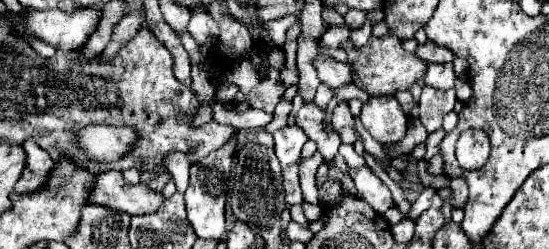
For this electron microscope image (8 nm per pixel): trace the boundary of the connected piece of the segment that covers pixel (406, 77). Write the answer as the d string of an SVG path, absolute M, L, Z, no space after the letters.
M385 35L381 39L371 37L365 47L355 49L349 43L341 45L349 53L349 63L353 63L353 83L367 91L369 95L395 95L401 89L411 89L425 73L427 63L419 59L415 53L407 53L401 45L401 39L395 35Z

